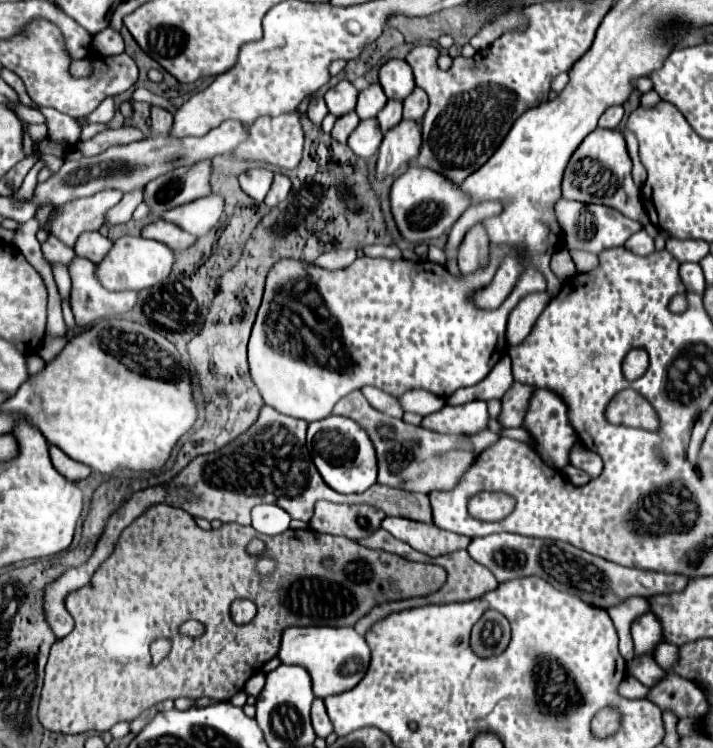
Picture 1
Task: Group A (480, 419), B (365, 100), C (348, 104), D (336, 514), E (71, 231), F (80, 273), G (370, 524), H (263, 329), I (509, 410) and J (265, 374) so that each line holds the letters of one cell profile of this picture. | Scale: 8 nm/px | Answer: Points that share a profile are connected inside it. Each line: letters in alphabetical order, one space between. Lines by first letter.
A
B
C
D G
E
F
H J
I

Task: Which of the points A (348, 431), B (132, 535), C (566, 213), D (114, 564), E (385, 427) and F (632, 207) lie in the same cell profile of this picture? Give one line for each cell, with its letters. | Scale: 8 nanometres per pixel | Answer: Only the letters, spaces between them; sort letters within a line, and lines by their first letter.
A
B D
C
E
F

